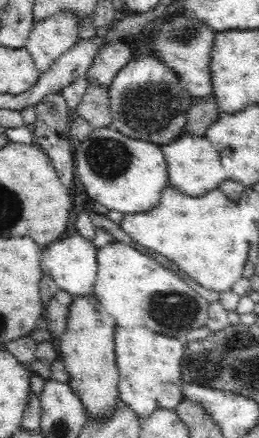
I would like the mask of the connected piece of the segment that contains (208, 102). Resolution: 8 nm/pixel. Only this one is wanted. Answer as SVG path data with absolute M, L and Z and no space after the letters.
M214 94L196 97L188 112L188 120L183 129L185 134L204 136L208 128L220 118L220 113Z

